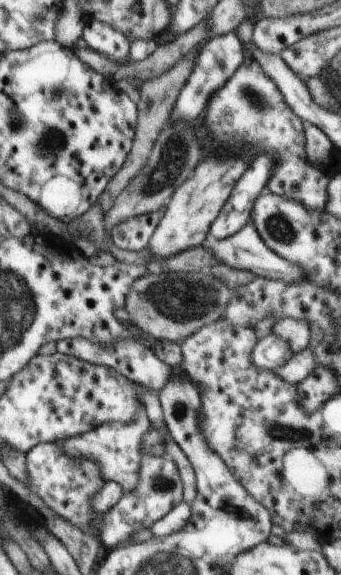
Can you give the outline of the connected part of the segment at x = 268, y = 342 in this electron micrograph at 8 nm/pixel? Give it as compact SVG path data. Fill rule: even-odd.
M270 334L258 339L250 358L258 368L272 371L273 368L282 366L291 356L291 348L287 342Z

